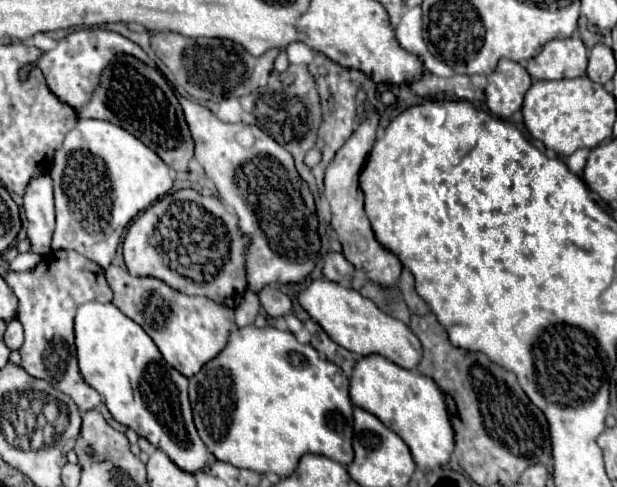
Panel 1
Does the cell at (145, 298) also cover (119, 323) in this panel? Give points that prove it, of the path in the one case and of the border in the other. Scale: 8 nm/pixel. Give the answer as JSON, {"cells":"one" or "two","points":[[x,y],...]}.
{"cells":"two","points":[[112,302],[127,318],[136,322],[145,330],[161,351],[165,362],[182,374]]}

